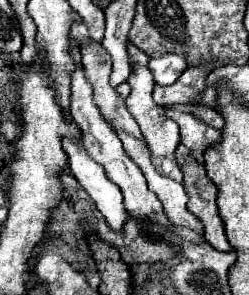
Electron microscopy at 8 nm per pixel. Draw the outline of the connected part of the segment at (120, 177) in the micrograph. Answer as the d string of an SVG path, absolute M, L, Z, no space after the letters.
M79 67L77 71L73 71L73 77L71 77L71 117L75 119L75 123L81 127L83 131L83 143L85 143L85 149L87 153L99 163L103 165L107 177L121 189L123 197L125 197L125 207L129 211L131 217L141 217L141 219L147 219L151 223L159 223L161 227L169 227L169 219L165 217L163 213L163 207L161 207L161 201L157 199L157 195L153 191L149 191L147 187L147 181L145 181L145 175L141 173L141 169L127 157L125 149L123 149L123 143L119 141L119 137L111 131L111 127L105 123L105 119L101 119L95 103L93 103L93 89L91 89L91 83L85 79L85 71Z

